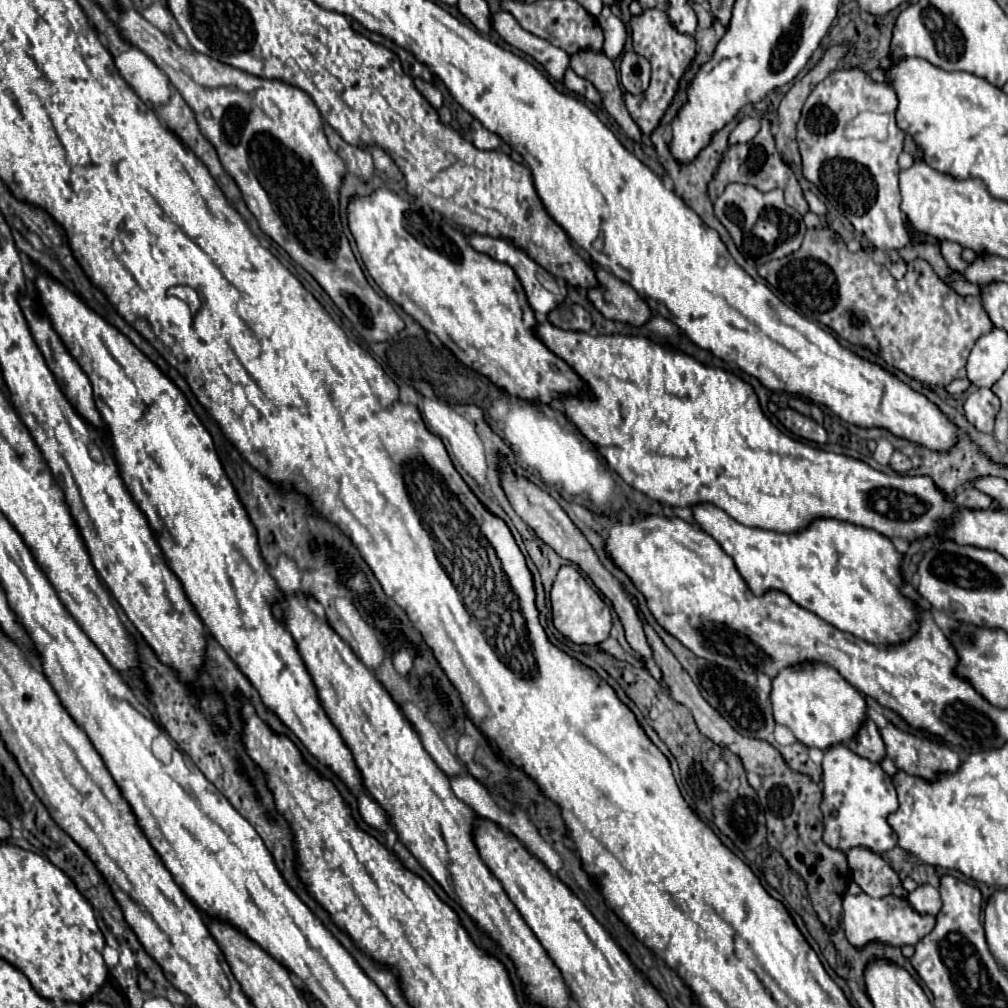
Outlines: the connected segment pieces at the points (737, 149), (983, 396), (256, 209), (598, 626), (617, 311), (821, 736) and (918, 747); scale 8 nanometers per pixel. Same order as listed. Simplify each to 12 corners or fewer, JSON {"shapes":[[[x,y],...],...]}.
{"shapes":[[[770,122],[746,144],[730,146],[710,194],[740,182],[770,192],[780,188],[800,214],[808,202],[774,146]],[[976,388],[964,402],[966,418],[992,432],[1000,400],[990,388]],[[122,40],[194,110],[262,232],[366,342],[404,320],[338,218],[346,166],[314,100],[186,52]],[[570,564],[558,570],[554,626],[576,644],[600,644],[612,614]],[[596,266],[588,292],[608,320],[644,326],[652,308],[632,286]],[[826,664],[772,680],[774,720],[808,748],[850,742],[864,696]],[[892,724],[882,728],[886,756],[930,782],[960,768],[942,742]]]}

